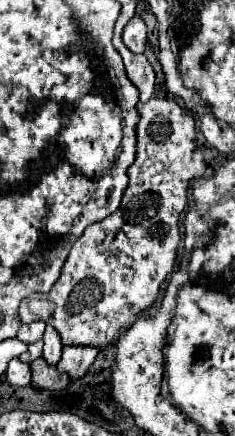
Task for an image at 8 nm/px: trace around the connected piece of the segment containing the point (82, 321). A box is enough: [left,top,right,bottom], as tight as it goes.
[19,98,207,348]

